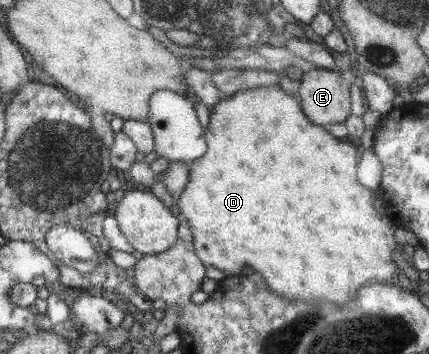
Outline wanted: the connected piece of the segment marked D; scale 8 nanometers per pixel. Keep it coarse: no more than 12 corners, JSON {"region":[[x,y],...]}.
{"region":[[279,86],[220,97],[175,200],[291,301],[389,281],[357,153]]}

